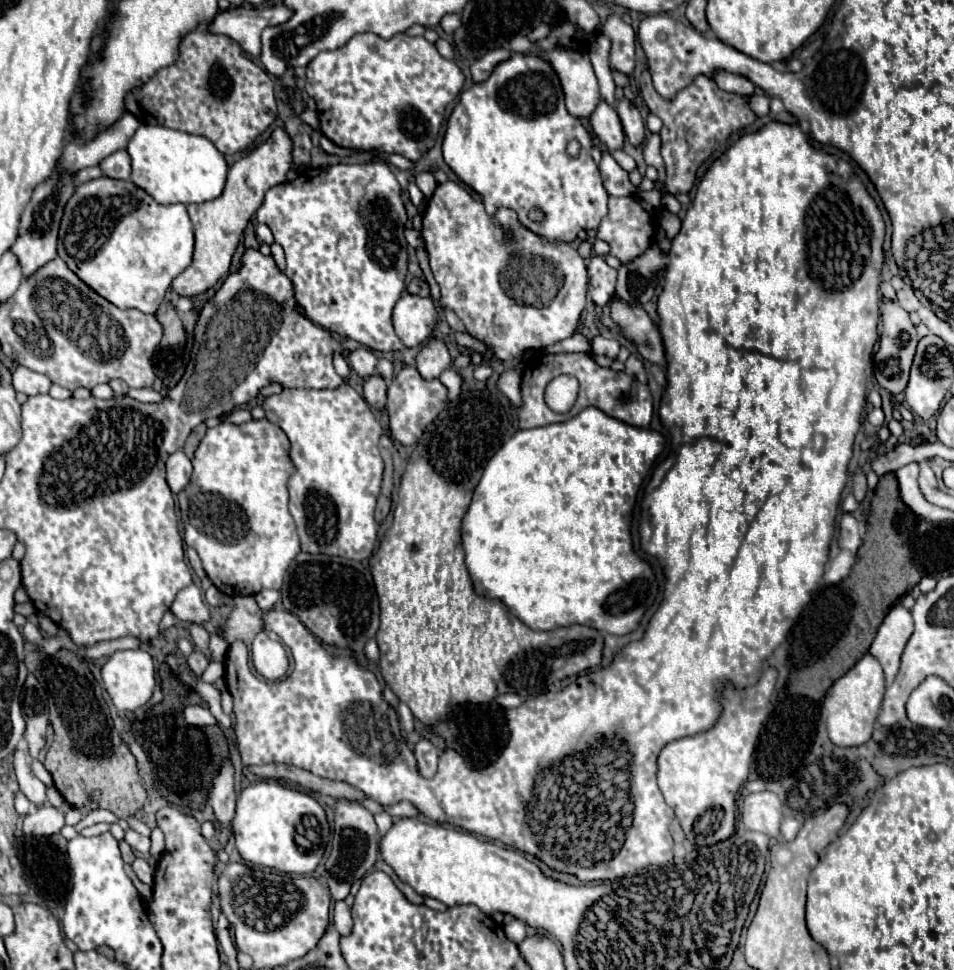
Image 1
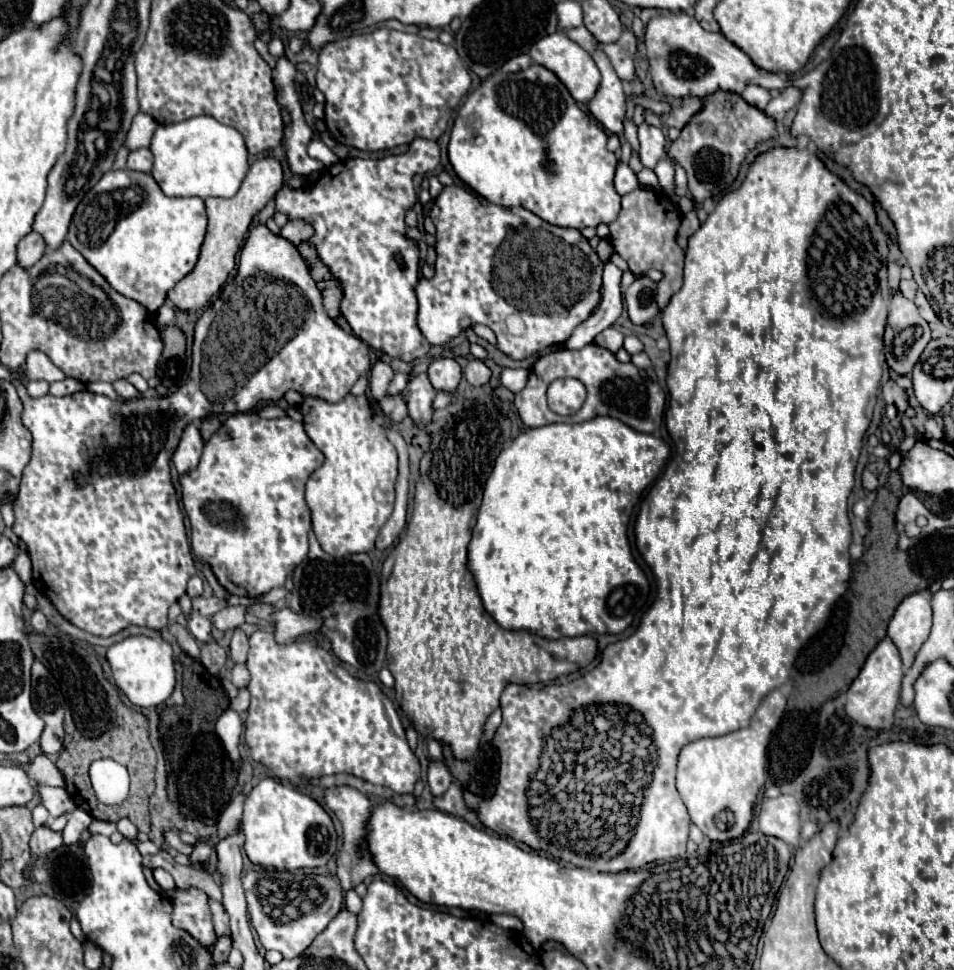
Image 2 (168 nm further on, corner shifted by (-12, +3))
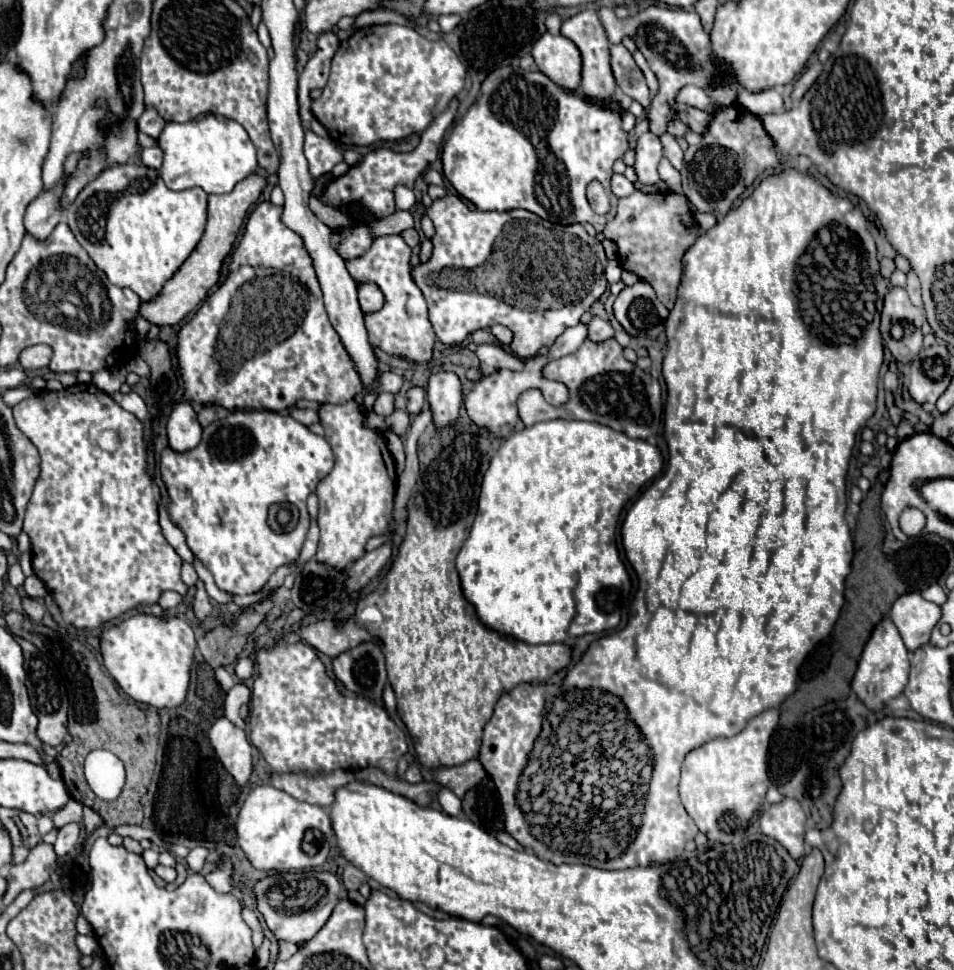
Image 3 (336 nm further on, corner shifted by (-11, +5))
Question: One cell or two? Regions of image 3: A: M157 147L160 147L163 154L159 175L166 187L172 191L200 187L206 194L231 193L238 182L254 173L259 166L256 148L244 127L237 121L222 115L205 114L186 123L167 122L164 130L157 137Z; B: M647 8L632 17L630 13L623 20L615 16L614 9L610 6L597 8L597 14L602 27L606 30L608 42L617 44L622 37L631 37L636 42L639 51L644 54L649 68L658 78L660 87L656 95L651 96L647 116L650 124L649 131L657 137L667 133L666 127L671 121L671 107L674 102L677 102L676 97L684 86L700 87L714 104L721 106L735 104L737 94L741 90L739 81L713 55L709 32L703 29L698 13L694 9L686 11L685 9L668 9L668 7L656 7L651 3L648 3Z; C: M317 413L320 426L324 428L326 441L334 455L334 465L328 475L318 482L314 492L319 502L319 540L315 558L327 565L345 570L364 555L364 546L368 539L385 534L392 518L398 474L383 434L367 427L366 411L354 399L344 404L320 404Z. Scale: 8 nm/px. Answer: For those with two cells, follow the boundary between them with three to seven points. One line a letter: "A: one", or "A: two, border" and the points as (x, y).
A: one
B: one
C: one

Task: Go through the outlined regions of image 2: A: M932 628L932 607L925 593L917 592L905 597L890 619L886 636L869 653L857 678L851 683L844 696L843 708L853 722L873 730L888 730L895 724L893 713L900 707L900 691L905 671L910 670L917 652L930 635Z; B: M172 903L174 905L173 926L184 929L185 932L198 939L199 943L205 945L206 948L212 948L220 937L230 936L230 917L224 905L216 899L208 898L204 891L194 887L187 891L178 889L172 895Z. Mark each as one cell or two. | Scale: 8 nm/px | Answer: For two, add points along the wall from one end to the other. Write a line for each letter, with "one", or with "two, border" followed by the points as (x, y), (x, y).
A: two, border (886, 635), (896, 647), (902, 667), (905, 670)
B: two, border (208, 898), (207, 904), (211, 913), (212, 929), (216, 939)

